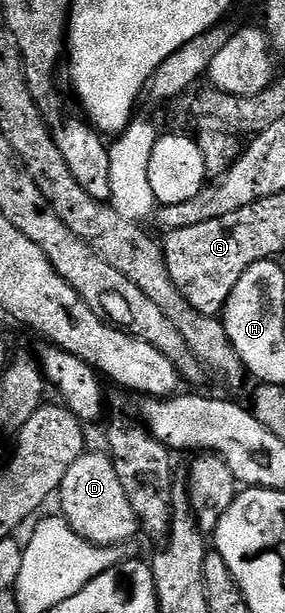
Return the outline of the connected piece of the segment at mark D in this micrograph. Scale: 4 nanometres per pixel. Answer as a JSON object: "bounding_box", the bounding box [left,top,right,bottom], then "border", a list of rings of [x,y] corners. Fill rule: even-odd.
{"bounding_box":[57,451,140,548],"border":[[[84,451],[83,455],[65,470],[65,476],[57,493],[58,511],[67,525],[81,538],[102,548],[123,546],[126,540],[131,540],[140,531],[139,520],[129,506],[129,498],[125,498],[121,482],[117,478],[115,461],[106,451]]]}

